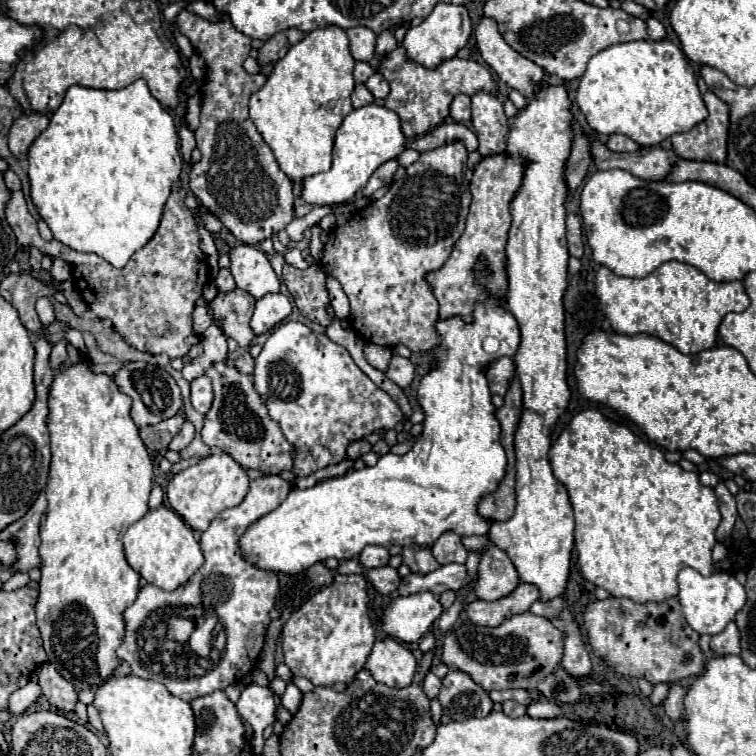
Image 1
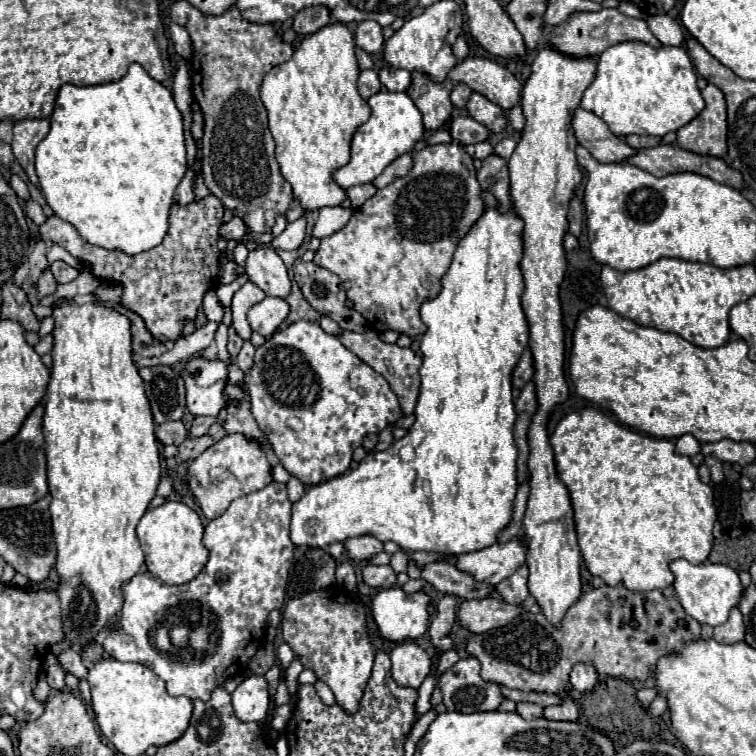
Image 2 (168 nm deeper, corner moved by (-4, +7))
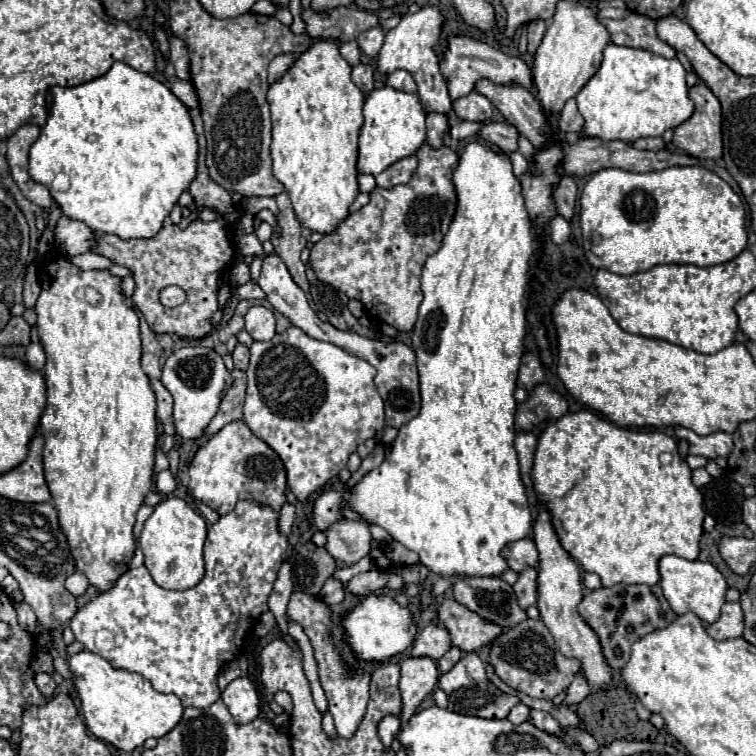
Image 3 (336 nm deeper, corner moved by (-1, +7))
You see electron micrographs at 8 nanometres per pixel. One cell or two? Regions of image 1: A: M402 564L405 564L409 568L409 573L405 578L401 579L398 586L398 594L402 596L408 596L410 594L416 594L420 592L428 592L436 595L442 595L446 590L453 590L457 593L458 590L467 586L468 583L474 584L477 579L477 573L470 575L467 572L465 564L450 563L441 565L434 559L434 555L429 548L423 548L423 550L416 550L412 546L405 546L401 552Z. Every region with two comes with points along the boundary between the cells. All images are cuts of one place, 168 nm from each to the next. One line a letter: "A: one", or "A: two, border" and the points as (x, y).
A: two, border (441, 565), (425, 574), (410, 572)

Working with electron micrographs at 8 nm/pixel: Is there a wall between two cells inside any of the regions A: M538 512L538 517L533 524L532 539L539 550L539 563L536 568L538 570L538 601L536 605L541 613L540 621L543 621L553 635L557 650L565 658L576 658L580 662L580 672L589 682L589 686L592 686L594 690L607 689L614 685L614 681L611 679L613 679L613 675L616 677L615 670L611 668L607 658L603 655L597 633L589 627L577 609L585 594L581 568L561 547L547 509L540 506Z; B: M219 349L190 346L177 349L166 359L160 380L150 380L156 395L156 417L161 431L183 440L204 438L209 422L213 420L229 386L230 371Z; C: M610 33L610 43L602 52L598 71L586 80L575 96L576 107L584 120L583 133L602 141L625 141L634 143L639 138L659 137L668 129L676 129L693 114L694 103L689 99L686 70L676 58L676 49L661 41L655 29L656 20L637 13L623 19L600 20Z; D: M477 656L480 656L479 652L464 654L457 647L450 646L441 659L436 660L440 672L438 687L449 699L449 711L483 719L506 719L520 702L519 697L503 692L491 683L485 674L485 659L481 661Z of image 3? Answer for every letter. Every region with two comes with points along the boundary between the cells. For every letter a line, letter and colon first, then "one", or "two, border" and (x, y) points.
A: one
B: two, border (160, 380), (173, 399), (171, 417), (173, 430), (177, 436)
C: two, border (610, 42), (644, 48), (666, 58), (675, 58)
D: two, border (464, 654), (448, 671), (440, 674)

